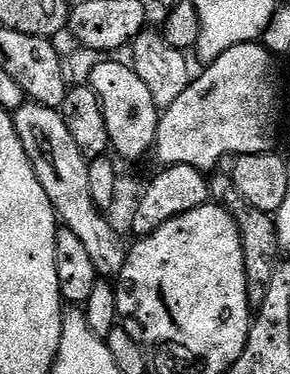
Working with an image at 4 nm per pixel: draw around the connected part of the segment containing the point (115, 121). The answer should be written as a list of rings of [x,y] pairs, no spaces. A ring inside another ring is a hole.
[[[102,59],[97,62],[89,79],[89,86],[96,91],[102,100],[104,123],[108,123],[108,139],[110,148],[119,153],[126,161],[138,161],[145,153],[154,148],[154,140],[158,134],[160,110],[149,93],[144,79],[129,64],[121,65],[118,59]]]

